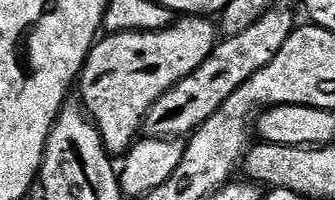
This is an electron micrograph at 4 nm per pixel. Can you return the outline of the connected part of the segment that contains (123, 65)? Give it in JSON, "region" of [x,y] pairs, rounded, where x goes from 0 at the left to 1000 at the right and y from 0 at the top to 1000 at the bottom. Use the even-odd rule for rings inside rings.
{"region":[[[534,85],[525,90],[522,110],[513,115],[507,135],[496,135],[478,155],[364,155],[346,175],[322,170],[316,185],[307,185],[319,195],[299,190],[293,210],[287,210],[284,230],[275,235],[272,260],[260,270],[260,300],[254,305],[248,350],[230,400],[230,475],[236,455],[239,485],[248,490],[248,500],[242,500],[248,550],[272,580],[284,620],[284,640],[290,640],[301,665],[307,715],[334,780],[376,780],[379,760],[391,745],[391,720],[418,690],[427,590],[439,580],[451,530],[457,530],[457,520],[469,510],[469,500],[484,485],[504,440],[528,430],[543,395],[573,375],[597,325],[612,310],[624,280],[630,280],[633,255],[639,255],[648,230],[648,190],[642,195],[642,155],[648,175],[648,135],[645,120],[639,135],[630,115],[639,110],[618,85]]]}

